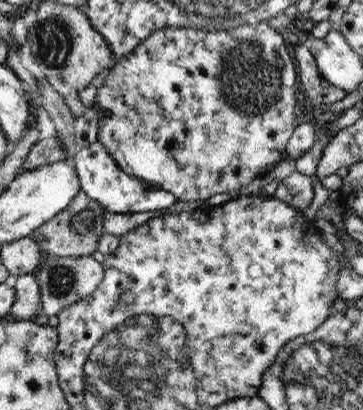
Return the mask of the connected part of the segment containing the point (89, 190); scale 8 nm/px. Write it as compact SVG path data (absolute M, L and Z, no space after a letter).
M98 137L96 142L78 148L72 165L79 175L83 192L88 197L91 197L92 200L100 203L108 212L116 214L152 212L162 210L162 208L170 208L178 201L178 198L168 193L168 191L150 185L124 172L116 164L114 156L111 156L111 153L107 151L106 145L102 144Z

